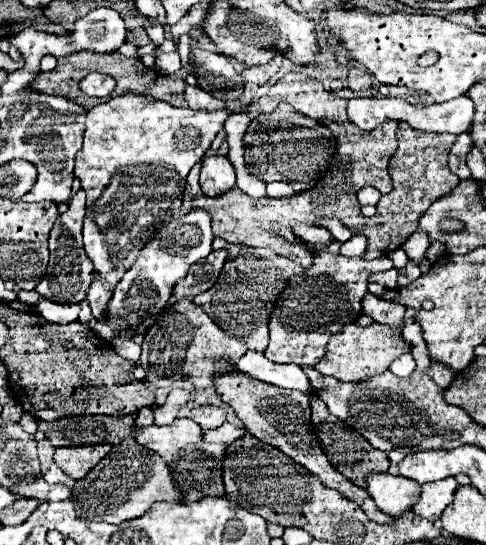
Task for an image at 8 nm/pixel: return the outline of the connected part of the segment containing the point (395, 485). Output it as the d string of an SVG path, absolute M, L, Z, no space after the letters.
M370 474L368 492L376 506L390 518L402 516L406 510L412 510L420 496L420 484L392 474Z

